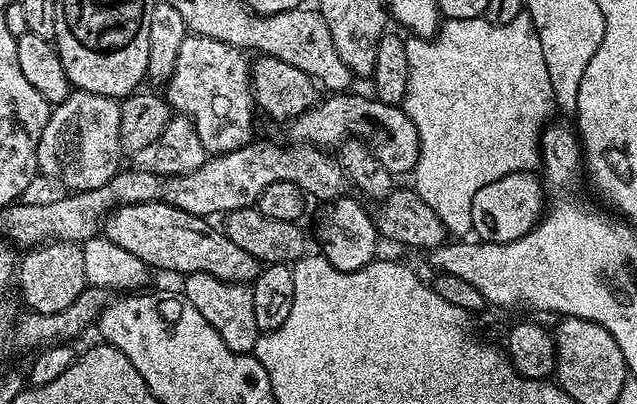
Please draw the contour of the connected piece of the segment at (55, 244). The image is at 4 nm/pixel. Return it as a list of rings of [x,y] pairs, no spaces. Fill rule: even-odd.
[[[55,240],[47,242],[37,248],[29,249],[21,257],[16,268],[16,288],[22,291],[25,307],[40,314],[56,314],[60,310],[68,310],[76,298],[86,289],[86,275],[84,274],[84,254],[81,244]]]

